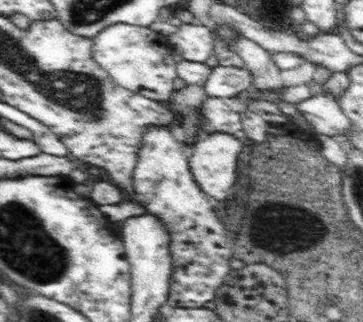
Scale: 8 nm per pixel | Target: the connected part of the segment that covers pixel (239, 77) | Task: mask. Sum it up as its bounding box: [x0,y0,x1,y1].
[204,66,253,98]

